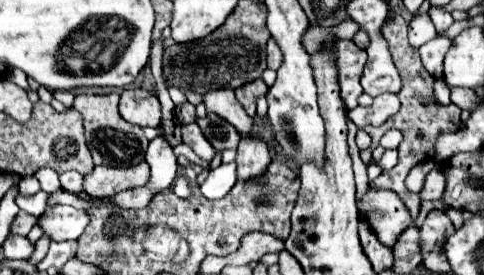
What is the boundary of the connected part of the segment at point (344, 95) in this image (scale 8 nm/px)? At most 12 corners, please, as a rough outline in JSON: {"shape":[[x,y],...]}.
{"shape":[[349,39],[337,41],[341,99],[347,109],[363,93],[367,53]]}

